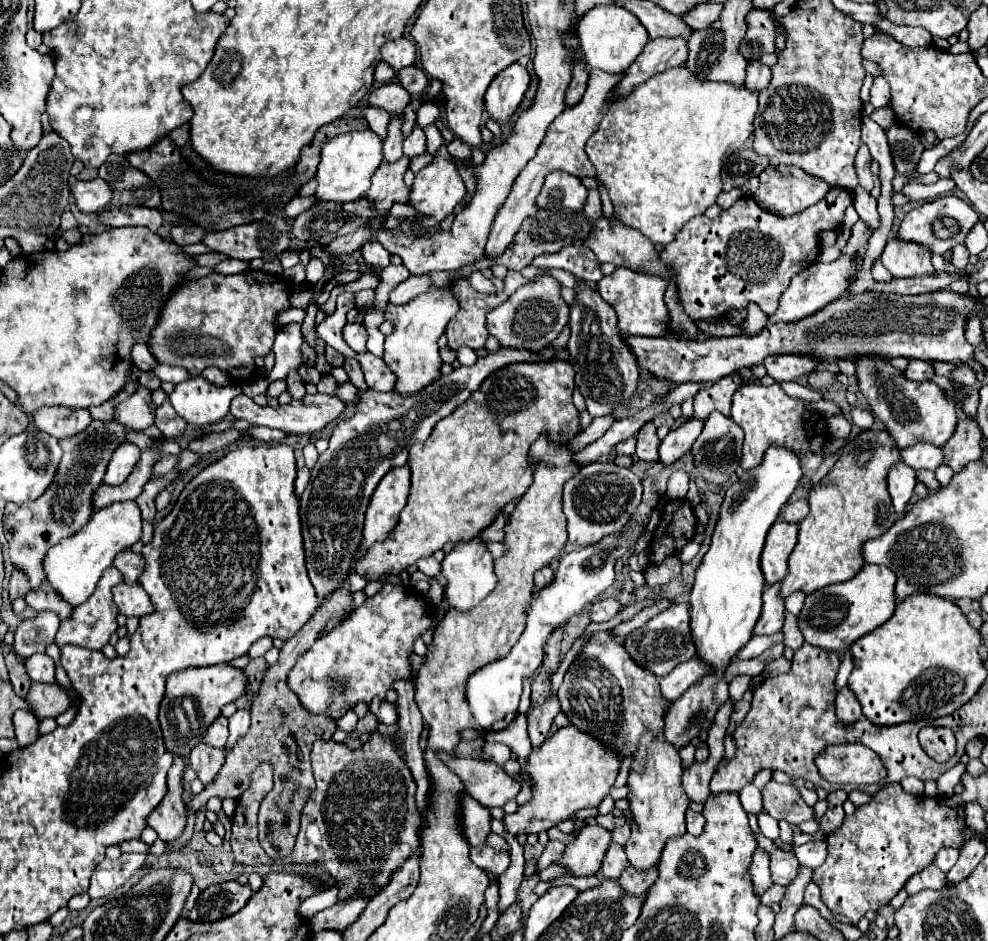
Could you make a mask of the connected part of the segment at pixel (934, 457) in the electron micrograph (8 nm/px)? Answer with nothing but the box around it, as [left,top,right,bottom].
[901,444,943,470]

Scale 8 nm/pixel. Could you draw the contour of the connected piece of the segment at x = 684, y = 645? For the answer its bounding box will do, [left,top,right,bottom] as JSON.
[623,604,697,678]

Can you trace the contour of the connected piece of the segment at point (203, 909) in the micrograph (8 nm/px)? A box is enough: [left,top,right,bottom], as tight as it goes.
[187,880,253,922]

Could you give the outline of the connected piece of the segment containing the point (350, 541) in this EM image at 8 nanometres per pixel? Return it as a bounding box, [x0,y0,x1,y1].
[299,348,555,598]

